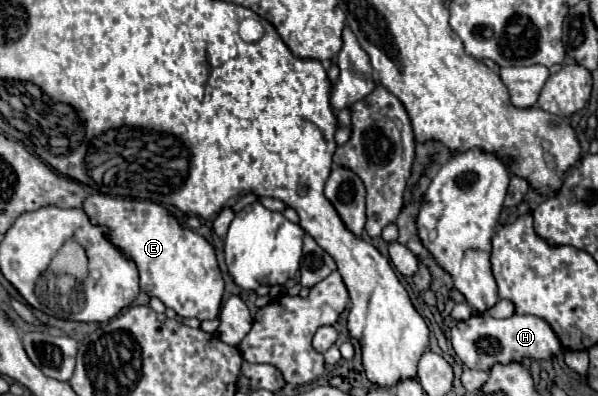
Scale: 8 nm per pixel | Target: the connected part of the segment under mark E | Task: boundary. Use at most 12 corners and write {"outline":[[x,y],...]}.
{"outline":[[91,192],[83,210],[143,292],[219,316],[215,250],[165,206]]}

